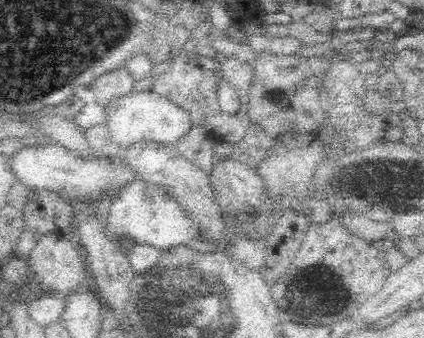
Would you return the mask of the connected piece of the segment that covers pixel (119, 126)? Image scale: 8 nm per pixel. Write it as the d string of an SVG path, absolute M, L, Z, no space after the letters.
M148 90L130 92L118 100L112 100L110 104L104 106L104 114L106 114L106 126L110 130L112 140L124 146L136 140L158 140L164 144L172 142L172 146L176 146L178 138L194 125L186 110Z

